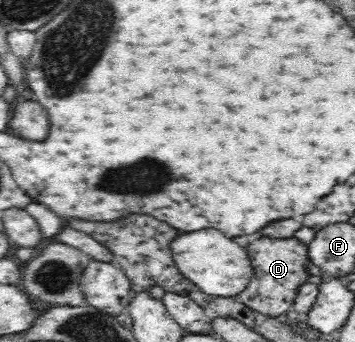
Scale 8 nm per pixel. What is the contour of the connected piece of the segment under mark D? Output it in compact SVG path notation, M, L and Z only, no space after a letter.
M261 238L255 244L247 248L251 264L253 264L253 276L243 292L237 294L234 299L251 310L263 314L269 318L277 318L292 308L292 302L300 284L309 278L307 273L307 244L301 244L295 238L289 240L269 240Z

